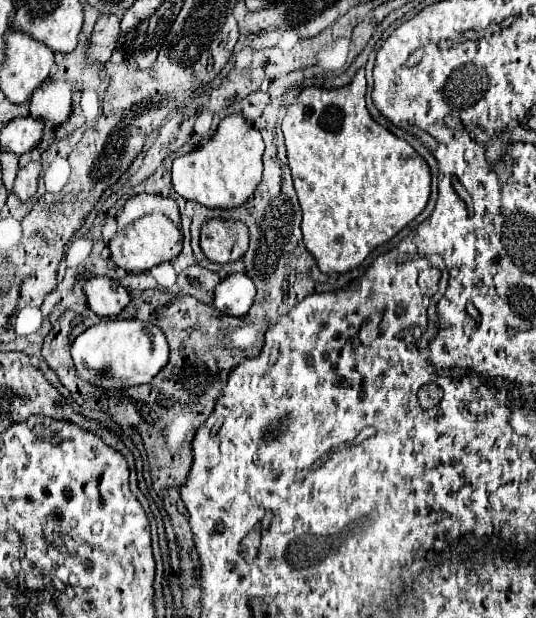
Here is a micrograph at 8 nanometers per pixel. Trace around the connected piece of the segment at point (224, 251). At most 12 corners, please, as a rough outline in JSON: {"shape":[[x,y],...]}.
{"shape":[[243,222],[201,224],[201,250],[211,262],[239,260],[249,244]]}

